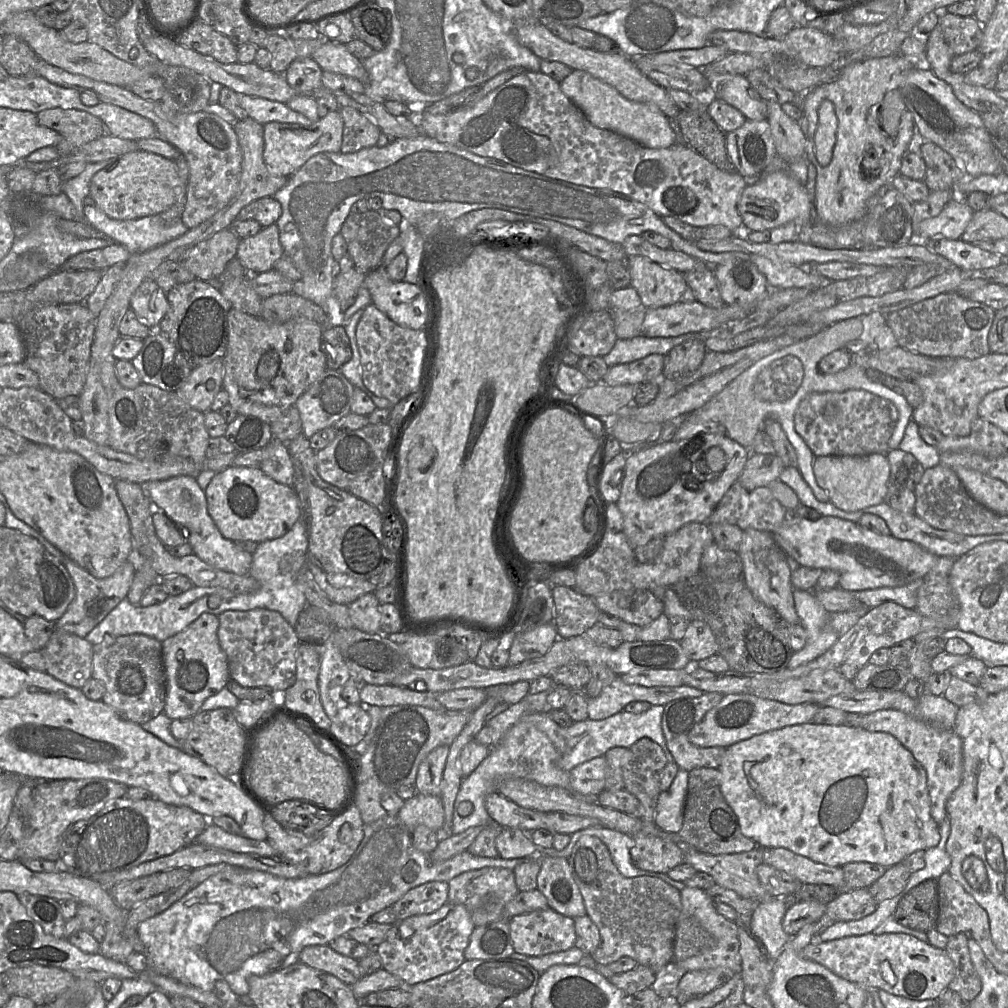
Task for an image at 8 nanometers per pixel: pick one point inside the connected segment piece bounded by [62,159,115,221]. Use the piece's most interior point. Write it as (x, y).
(76, 189)

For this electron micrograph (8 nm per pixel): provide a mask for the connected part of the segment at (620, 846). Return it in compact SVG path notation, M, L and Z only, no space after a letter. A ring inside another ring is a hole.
M602 826L589 827L571 834L569 844L561 851L547 848L542 851L543 856L568 858L583 835L592 835L600 839L608 848L612 861L618 871L626 878L635 878L638 876L650 876L655 872L641 870L637 868L631 860L630 850L634 846L634 840L631 835L611 830Z

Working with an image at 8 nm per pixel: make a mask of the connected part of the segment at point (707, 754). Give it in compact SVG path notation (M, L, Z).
M715 692L704 693L700 697L680 698L664 706L661 726L666 745L679 769L690 772L696 768L719 768L727 747L697 747L689 741L689 733L706 713L716 706L724 695Z

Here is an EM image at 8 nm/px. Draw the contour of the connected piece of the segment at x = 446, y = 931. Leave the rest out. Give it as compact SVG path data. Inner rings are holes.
M446 903L430 914L415 915L395 922L386 939L375 950L381 958L382 968L399 977L405 986L413 986L457 969L465 961L464 952L474 928L464 905Z

